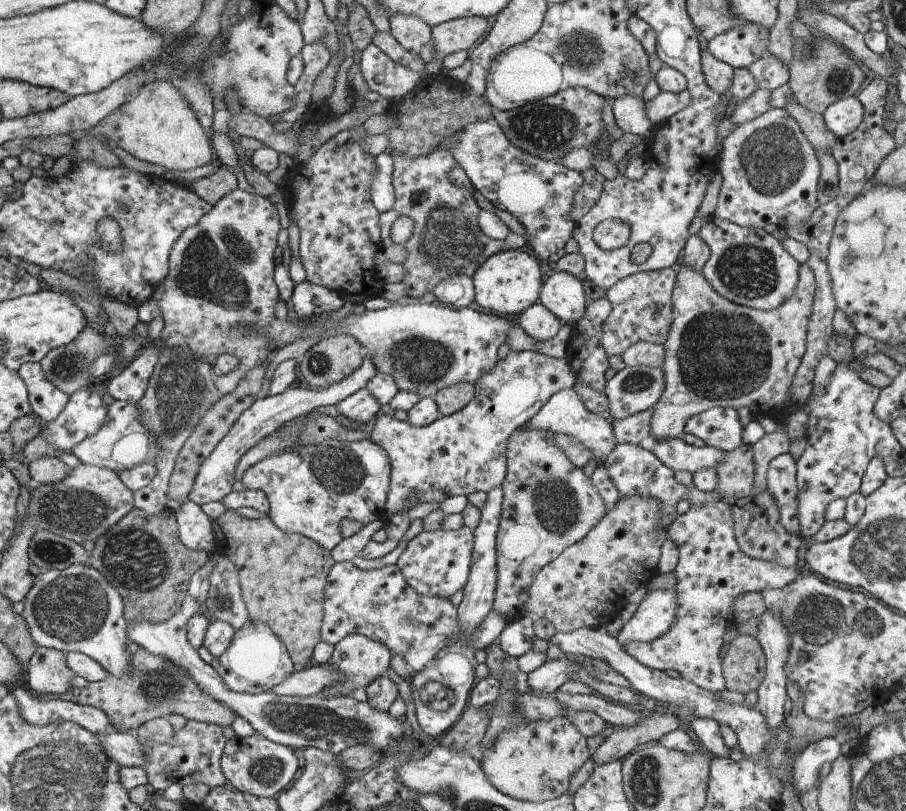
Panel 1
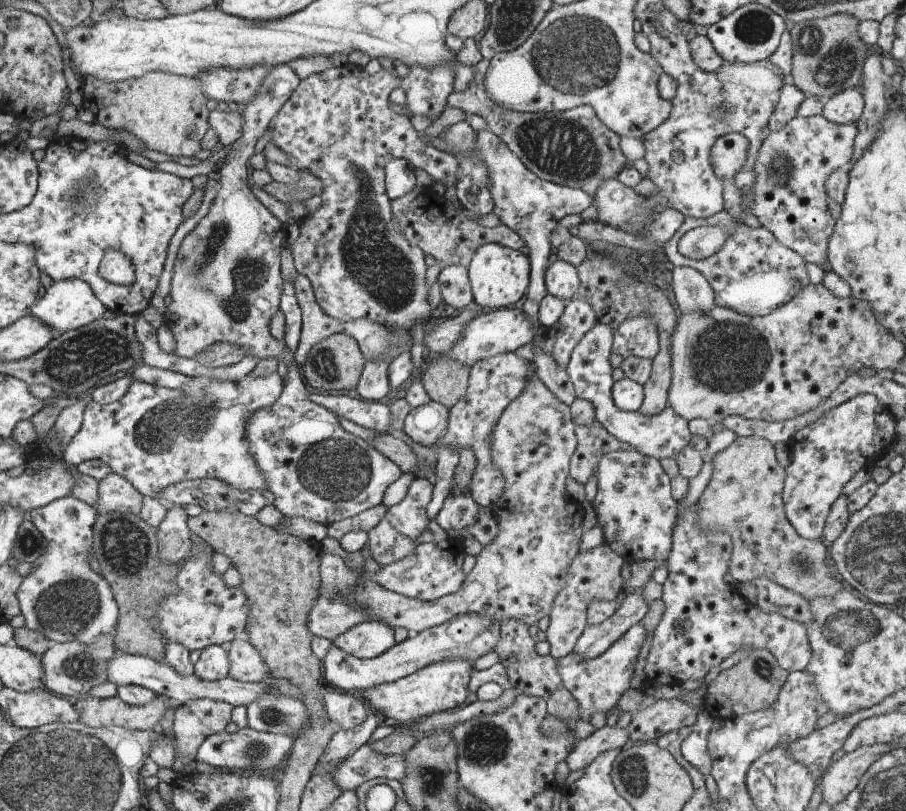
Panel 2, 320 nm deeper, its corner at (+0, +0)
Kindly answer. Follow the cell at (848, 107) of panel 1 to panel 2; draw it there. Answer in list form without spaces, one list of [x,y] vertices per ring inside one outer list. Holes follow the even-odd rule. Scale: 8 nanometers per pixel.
[[[844,89],[826,101],[821,114],[836,124],[855,123],[860,118],[864,105],[865,98],[857,89]]]

